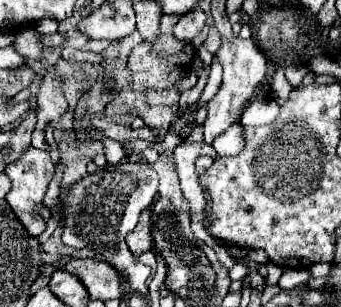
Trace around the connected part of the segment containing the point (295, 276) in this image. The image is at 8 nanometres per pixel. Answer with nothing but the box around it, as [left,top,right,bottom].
[278,268,312,290]

